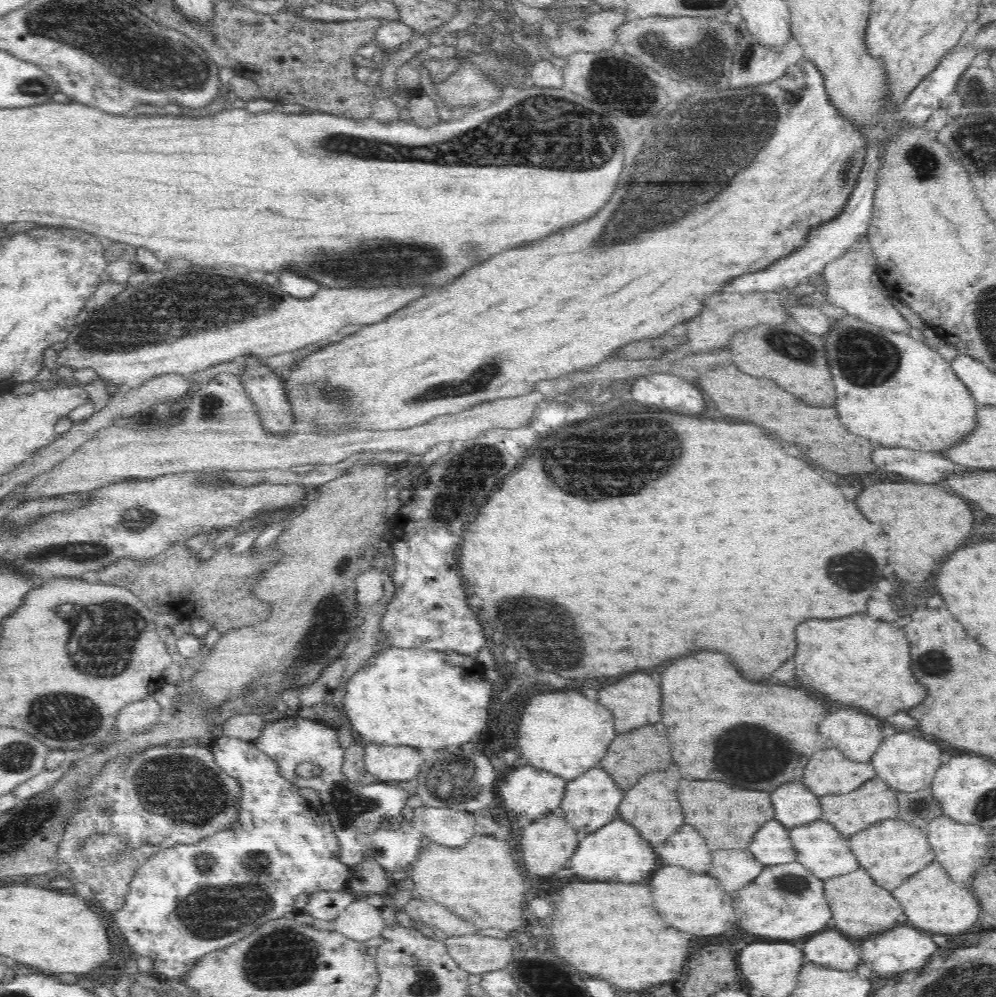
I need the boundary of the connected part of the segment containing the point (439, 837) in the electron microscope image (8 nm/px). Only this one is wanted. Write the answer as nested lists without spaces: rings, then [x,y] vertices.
[[[422,805],[413,810],[413,825],[420,833],[444,846],[458,847],[474,836],[476,818],[471,812]]]

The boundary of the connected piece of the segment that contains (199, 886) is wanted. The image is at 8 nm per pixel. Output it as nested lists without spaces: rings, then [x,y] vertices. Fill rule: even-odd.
[[[218,734],[209,748],[218,766],[222,767],[222,770],[224,770],[226,774],[238,779],[241,786],[241,805],[239,806],[238,820],[234,823],[234,828],[231,827],[228,832],[222,832],[217,836],[207,836],[204,840],[200,840],[200,842],[196,844],[176,844],[176,846],[172,846],[172,848],[162,849],[160,852],[156,852],[154,856],[150,856],[141,867],[137,868],[134,880],[132,880],[129,885],[130,891],[125,897],[124,907],[116,911],[114,918],[112,918],[115,926],[118,926],[119,930],[121,930],[121,934],[126,939],[126,943],[130,947],[132,953],[135,953],[138,957],[150,958],[152,962],[154,962],[154,968],[152,968],[153,972],[158,975],[158,977],[168,981],[180,980],[180,976],[190,971],[197,963],[197,960],[202,959],[202,956],[238,943],[240,940],[246,938],[246,936],[250,936],[258,926],[262,926],[262,924],[268,922],[268,920],[286,916],[288,912],[292,912],[292,906],[294,906],[294,902],[296,902],[296,898],[300,896],[300,894],[310,896],[313,893],[321,891],[335,892],[346,890],[351,876],[351,868],[338,859],[338,837],[336,837],[334,827],[330,824],[328,817],[326,817],[325,814],[322,816],[317,809],[313,808],[308,801],[300,795],[298,787],[281,775],[274,759],[270,758],[265,752],[262,752],[254,743],[222,734]]]

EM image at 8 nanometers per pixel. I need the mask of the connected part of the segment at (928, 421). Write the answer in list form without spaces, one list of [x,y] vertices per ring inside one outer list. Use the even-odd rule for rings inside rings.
[[[847,314],[835,319],[830,330],[821,336],[836,388],[836,412],[850,432],[876,440],[884,446],[936,452],[954,446],[977,427],[976,400],[969,388],[956,376],[951,363],[922,341],[906,333],[884,330]]]

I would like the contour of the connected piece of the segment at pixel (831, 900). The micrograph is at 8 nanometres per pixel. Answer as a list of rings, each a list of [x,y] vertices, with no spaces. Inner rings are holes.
[[[858,868],[856,872],[850,872],[846,876],[836,876],[830,880],[824,880],[826,900],[832,908],[836,930],[846,932],[850,936],[868,936],[876,934],[888,928],[896,926],[898,916],[902,914],[900,904],[894,900],[892,892],[880,888],[864,868]]]

